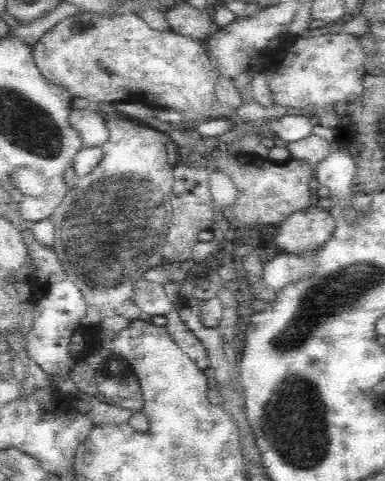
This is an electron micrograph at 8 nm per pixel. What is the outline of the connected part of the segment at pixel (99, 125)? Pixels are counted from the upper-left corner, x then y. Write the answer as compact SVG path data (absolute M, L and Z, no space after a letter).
M73 110L69 116L73 128L79 132L83 146L103 146L109 140L109 128L105 114L97 110Z

